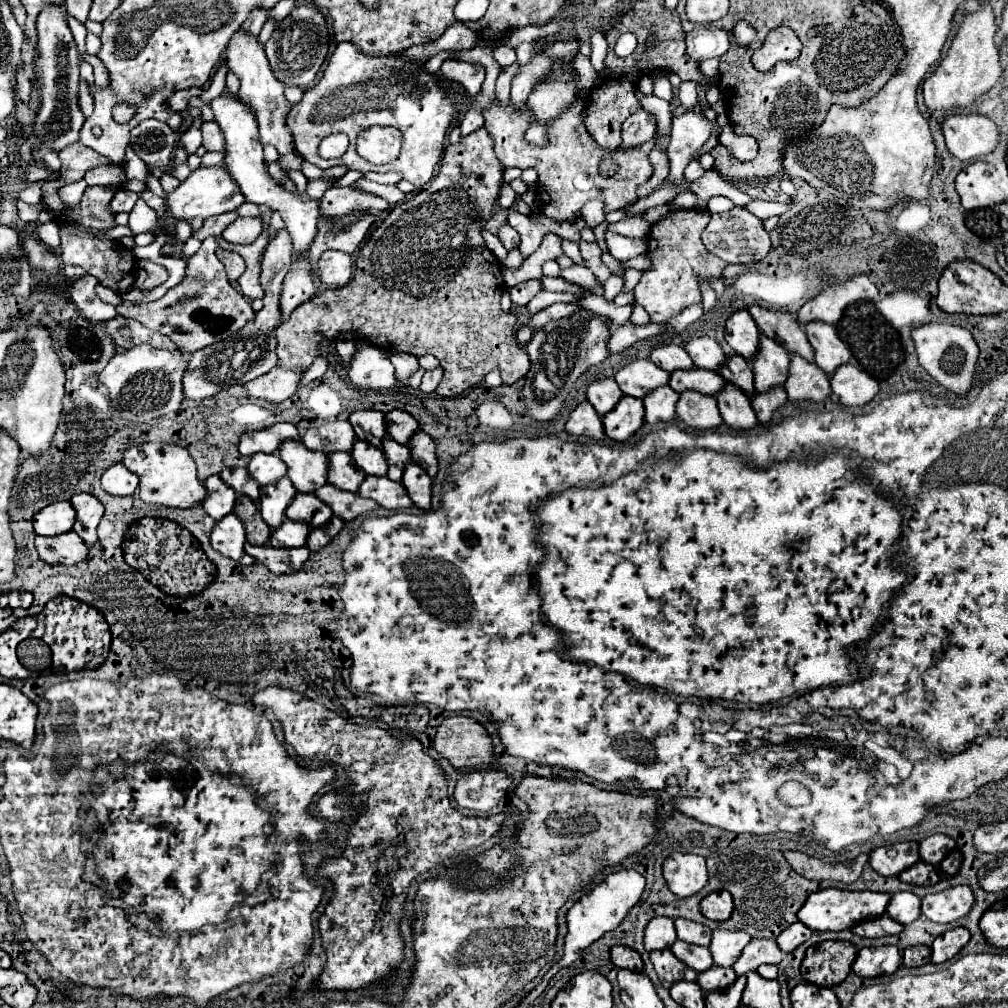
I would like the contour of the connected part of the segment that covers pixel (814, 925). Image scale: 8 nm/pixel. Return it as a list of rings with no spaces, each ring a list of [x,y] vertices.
[[[821,889],[809,895],[805,905],[799,909],[797,917],[803,925],[807,925],[813,931],[845,931],[855,927],[857,923],[865,923],[869,919],[877,919],[885,913],[885,907],[889,905],[891,895],[889,893],[873,893],[873,891],[859,891],[859,893],[847,893],[841,889]]]

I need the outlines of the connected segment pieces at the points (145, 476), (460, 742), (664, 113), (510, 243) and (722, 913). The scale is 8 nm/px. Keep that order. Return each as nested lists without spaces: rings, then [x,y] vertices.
[[[145,443],[131,447],[123,455],[123,465],[139,477],[139,499],[145,503],[189,509],[203,503],[207,489],[197,479],[197,465],[185,447],[173,443]]]
[[[447,717],[437,727],[433,747],[455,769],[495,767],[495,753],[487,729],[469,717]]]
[[[635,89],[635,95],[641,103],[641,107],[645,111],[651,111],[651,115],[655,115],[657,119],[657,127],[659,127],[659,135],[665,135],[669,133],[669,127],[671,127],[671,109],[669,109],[669,103],[659,99],[659,97],[653,97],[653,95],[645,95],[641,93],[639,89]]]
[[[501,225],[499,227],[499,233],[497,233],[497,237],[501,239],[501,243],[505,245],[505,249],[517,249],[519,247],[519,243],[521,243],[521,237],[519,237],[519,233],[511,227],[511,225]]]
[[[715,891],[701,901],[701,913],[713,921],[725,921],[733,913],[733,897],[727,891]]]

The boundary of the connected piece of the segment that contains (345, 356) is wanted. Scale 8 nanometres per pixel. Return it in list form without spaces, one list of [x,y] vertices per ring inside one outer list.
[[[337,341],[337,345],[335,345],[335,349],[337,349],[337,353],[339,353],[339,357],[341,357],[341,361],[343,361],[343,365],[345,367],[349,367],[349,363],[351,363],[351,357],[355,355],[355,345],[353,345],[353,341]]]

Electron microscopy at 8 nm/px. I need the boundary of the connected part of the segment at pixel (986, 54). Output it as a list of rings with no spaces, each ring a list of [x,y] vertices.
[[[983,3],[977,13],[965,15],[963,25],[959,27],[959,31],[947,51],[947,57],[939,63],[933,77],[929,77],[923,85],[925,105],[929,111],[969,107],[997,83],[1003,69],[999,65],[999,51],[995,47],[997,27],[993,21],[995,21],[995,17],[987,3]]]

